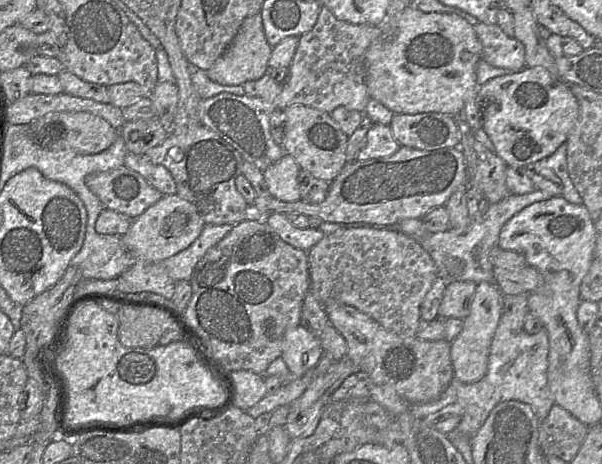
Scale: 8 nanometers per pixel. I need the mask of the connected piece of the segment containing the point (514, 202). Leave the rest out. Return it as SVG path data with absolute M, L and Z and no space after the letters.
M535 190L532 193L524 195L511 195L498 203L488 204L486 209L478 216L471 218L471 223L466 229L450 228L445 232L427 233L421 240L418 240L421 246L430 254L436 268L438 277L441 277L446 285L453 282L470 281L478 284L480 282L495 283L493 276L493 266L489 261L490 250L497 245L499 234L503 226L516 214L524 208L537 202L548 200L550 196L547 193Z

